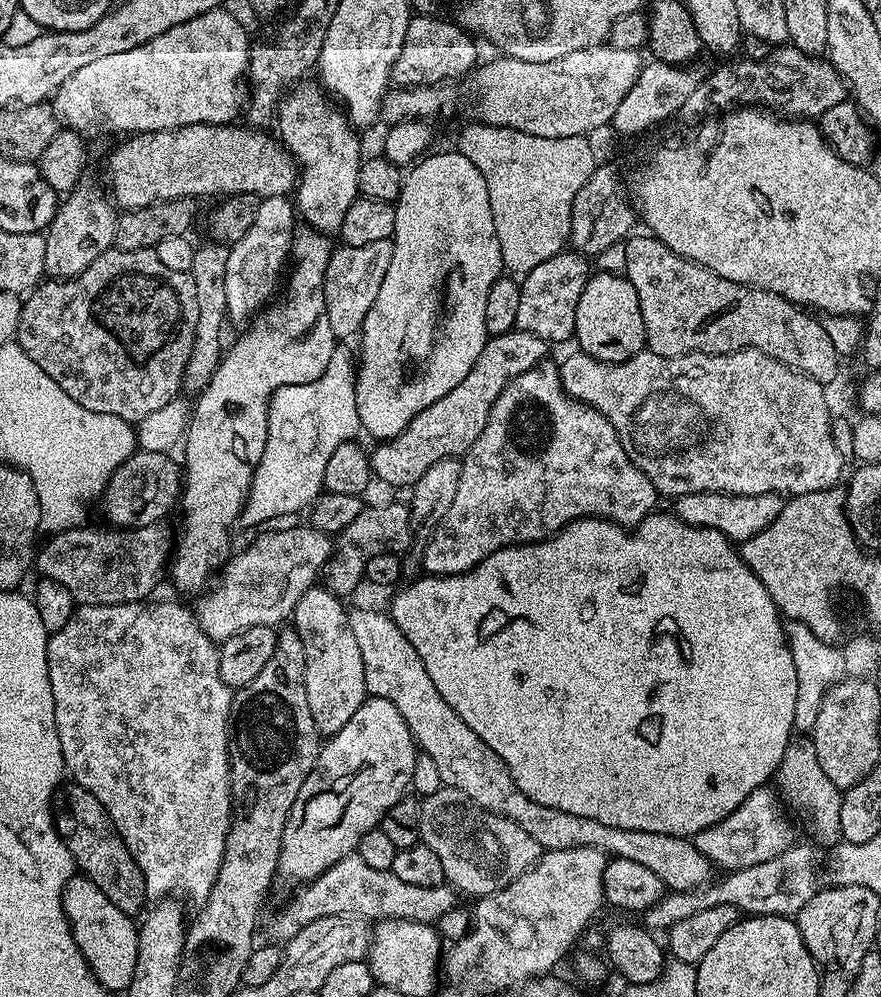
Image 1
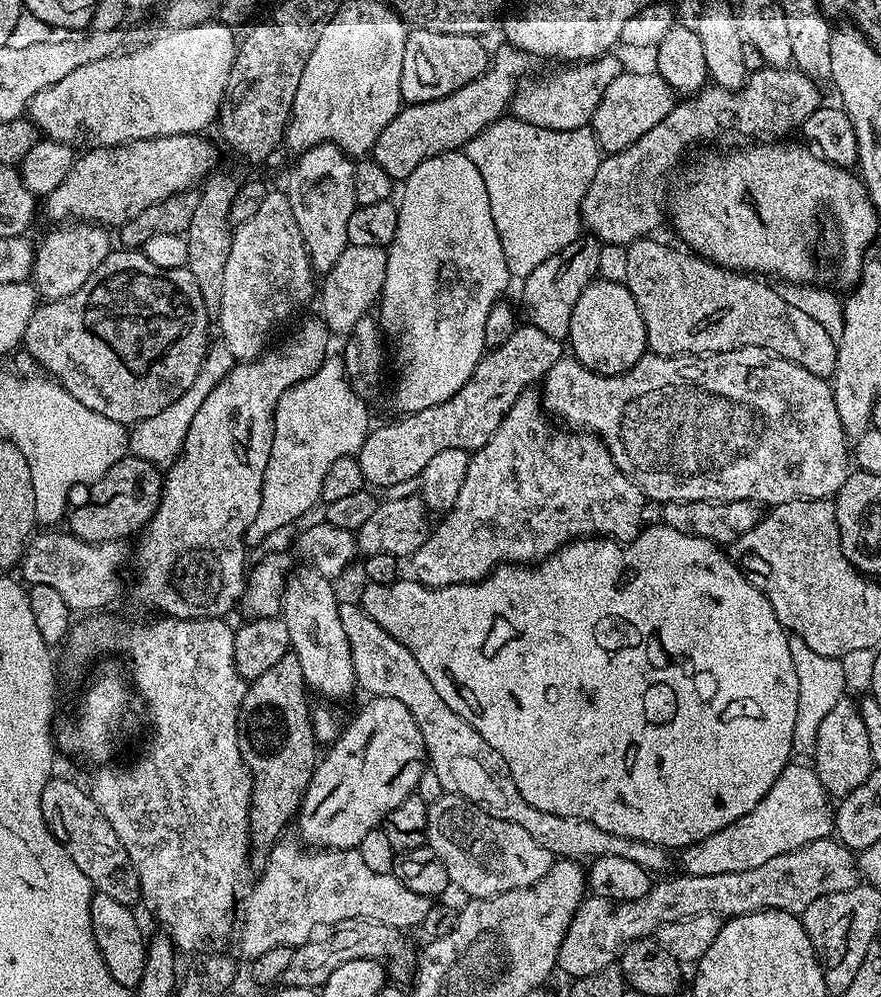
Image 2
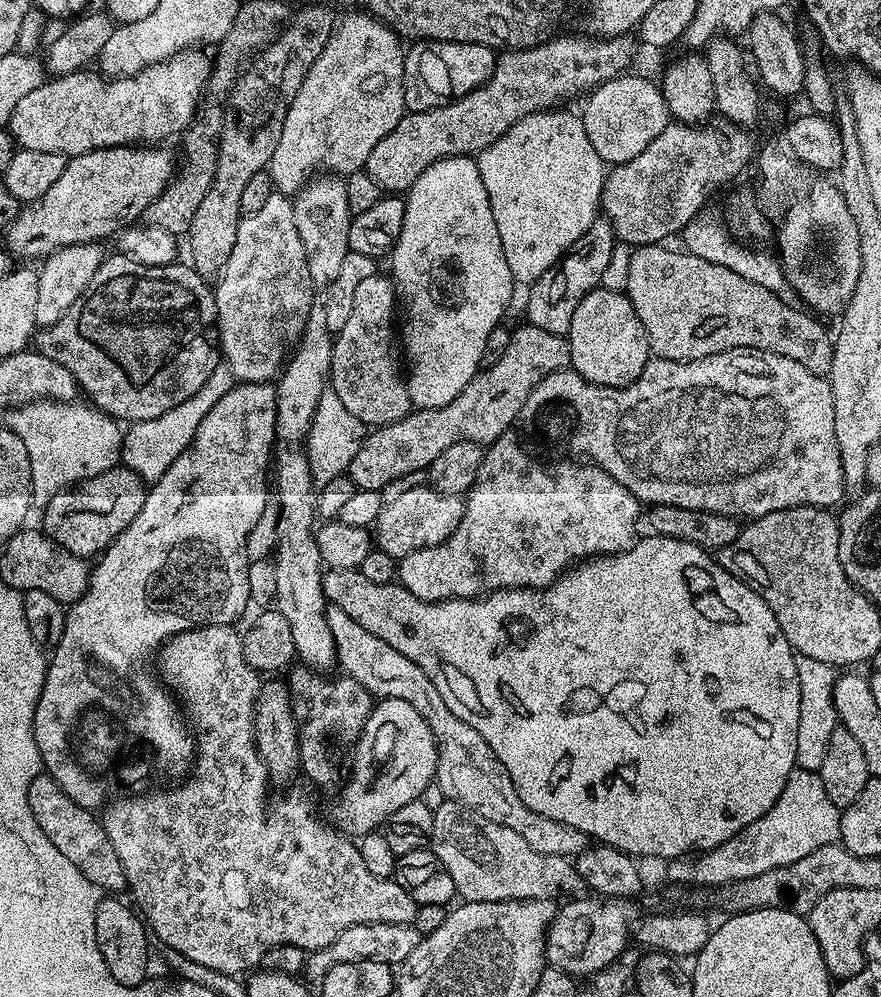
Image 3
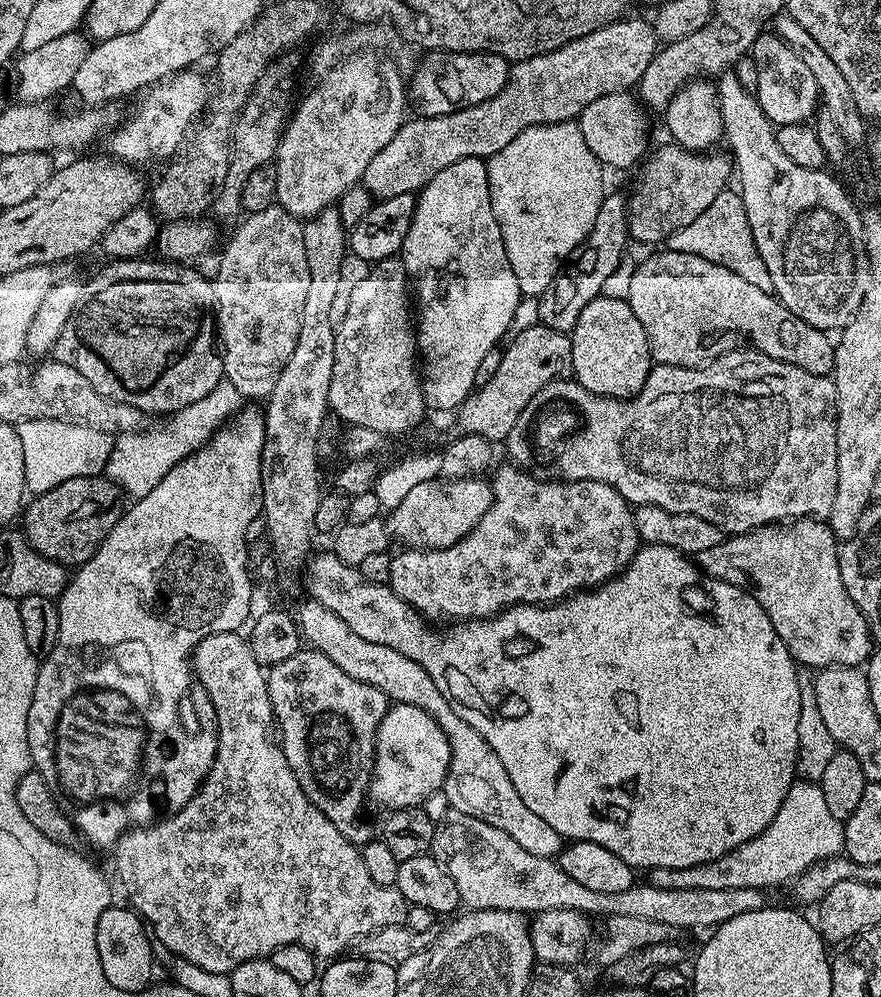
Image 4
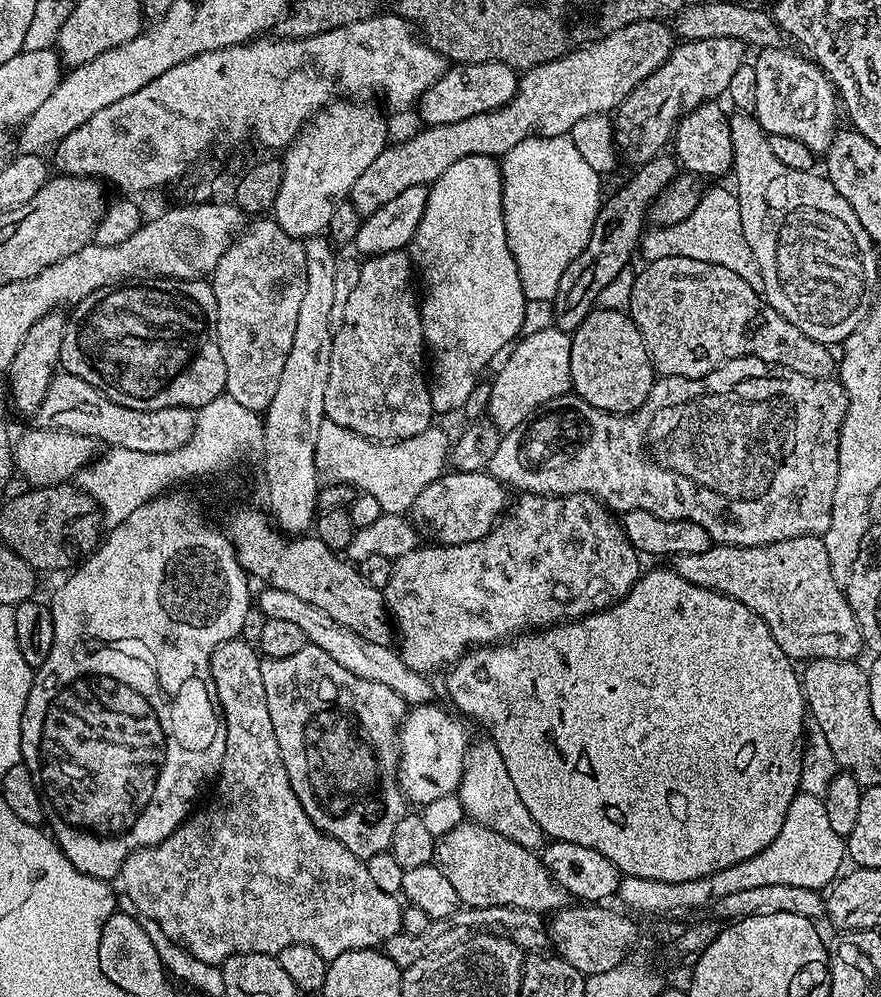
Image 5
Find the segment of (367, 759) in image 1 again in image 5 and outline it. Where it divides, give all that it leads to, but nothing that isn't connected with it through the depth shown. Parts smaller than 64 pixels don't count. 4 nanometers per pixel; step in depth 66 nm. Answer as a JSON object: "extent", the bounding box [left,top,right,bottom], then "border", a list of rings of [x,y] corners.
{"extent":[398,702,470,806],"border":[[[433,702],[409,707],[398,733],[398,783],[405,797],[411,803],[413,800],[416,806],[453,795],[459,789],[464,761],[468,759],[470,739],[468,740],[468,732],[464,729],[465,721],[453,715],[447,707],[439,708],[438,704]]]}

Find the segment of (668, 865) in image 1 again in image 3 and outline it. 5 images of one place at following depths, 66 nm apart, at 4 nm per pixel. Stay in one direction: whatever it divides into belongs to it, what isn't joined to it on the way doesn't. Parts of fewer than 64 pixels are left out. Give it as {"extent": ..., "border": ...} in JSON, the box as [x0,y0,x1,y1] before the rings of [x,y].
{"extent":[326,607,590,858],"border":[[[329,607],[326,611],[326,622],[330,626],[330,634],[334,634],[339,667],[349,678],[356,680],[367,692],[372,693],[373,697],[385,700],[402,698],[402,702],[410,702],[410,706],[414,706],[414,710],[418,710],[418,714],[422,714],[422,718],[426,718],[426,726],[430,726],[430,734],[434,734],[434,742],[438,750],[436,780],[447,799],[460,801],[470,810],[482,814],[482,818],[490,818],[490,822],[498,822],[498,826],[510,826],[510,830],[515,830],[520,837],[526,838],[526,842],[530,842],[530,846],[534,846],[534,850],[538,850],[538,854],[558,854],[575,858],[590,847],[590,838],[585,832],[574,830],[574,826],[566,826],[566,822],[554,822],[554,818],[546,818],[542,814],[530,810],[530,806],[526,806],[526,802],[522,802],[522,798],[518,798],[518,790],[514,790],[514,782],[510,782],[510,774],[506,770],[506,766],[502,766],[502,762],[498,762],[494,750],[490,750],[490,746],[486,746],[486,738],[482,738],[482,734],[478,734],[478,730],[474,730],[474,726],[466,726],[466,722],[462,722],[462,718],[458,718],[458,714],[454,714],[454,710],[450,710],[450,706],[446,706],[446,702],[442,698],[442,694],[438,694],[434,682],[430,682],[430,678],[426,678],[422,669],[414,662],[410,662],[410,658],[406,658],[406,654],[398,654],[398,650],[394,650],[394,646],[386,646],[386,642],[382,642],[382,638],[370,634],[370,630],[364,629],[363,626],[358,626],[358,622],[354,622],[354,618],[350,618],[350,614],[346,614],[346,610]]]}

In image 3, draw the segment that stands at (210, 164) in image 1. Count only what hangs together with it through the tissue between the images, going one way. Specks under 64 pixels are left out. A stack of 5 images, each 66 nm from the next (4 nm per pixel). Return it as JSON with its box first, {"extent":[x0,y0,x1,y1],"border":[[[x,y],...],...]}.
{"extent":[3,146,177,262],"border":[[[164,146],[99,148],[73,156],[65,163],[58,182],[42,198],[27,201],[8,223],[3,233],[7,251],[17,261],[40,262],[66,246],[104,242],[108,235],[109,239],[143,217],[146,206],[163,194],[177,168],[177,161],[172,161]]]}

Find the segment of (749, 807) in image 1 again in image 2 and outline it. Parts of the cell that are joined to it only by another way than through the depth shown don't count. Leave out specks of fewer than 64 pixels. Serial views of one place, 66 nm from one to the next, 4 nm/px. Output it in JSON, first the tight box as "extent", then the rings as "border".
{"extent":[679,762,834,875],"border":[[[790,762],[778,774],[774,786],[738,822],[702,838],[679,853],[683,871],[694,875],[724,874],[726,871],[751,870],[770,858],[796,851],[818,839],[831,837],[834,832],[834,804],[822,786],[815,767],[804,762]]]}

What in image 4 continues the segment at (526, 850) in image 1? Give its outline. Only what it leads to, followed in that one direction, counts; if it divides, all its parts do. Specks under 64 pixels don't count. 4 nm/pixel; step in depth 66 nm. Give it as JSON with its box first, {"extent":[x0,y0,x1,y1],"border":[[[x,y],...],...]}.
{"extent":[432,810,765,930],"border":[[[449,810],[436,826],[436,837],[432,843],[434,855],[443,864],[444,869],[454,878],[458,885],[461,905],[468,910],[510,910],[521,914],[535,914],[546,910],[574,910],[583,912],[589,918],[607,918],[610,916],[633,916],[634,918],[650,918],[654,922],[662,922],[668,928],[708,928],[715,930],[720,924],[730,922],[730,918],[738,918],[738,914],[750,914],[754,910],[765,907],[765,893],[759,888],[670,888],[661,886],[654,888],[650,884],[633,886],[626,890],[618,890],[618,894],[598,894],[598,890],[589,890],[581,886],[561,870],[559,863],[552,858],[538,858],[534,854],[522,850],[510,834],[498,830],[498,826],[490,826],[490,822],[482,822],[482,818],[470,818],[470,814],[462,814]]]}

